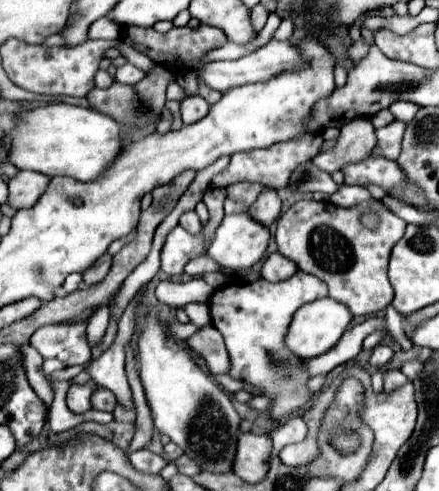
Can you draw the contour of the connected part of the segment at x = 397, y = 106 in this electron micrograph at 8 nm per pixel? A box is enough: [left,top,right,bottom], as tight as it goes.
[389,101,419,123]

